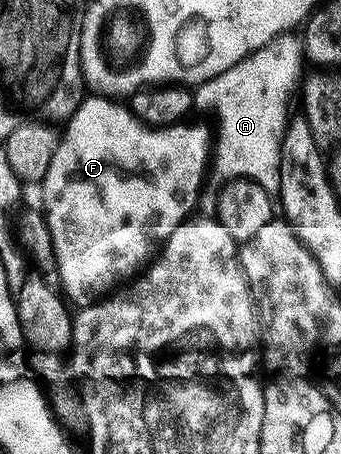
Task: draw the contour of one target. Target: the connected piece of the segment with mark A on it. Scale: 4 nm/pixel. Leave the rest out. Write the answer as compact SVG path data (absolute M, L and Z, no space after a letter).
M291 32L279 35L194 91L194 105L215 110L219 121L215 134L213 130L213 168L215 164L220 180L246 176L270 192L278 191L279 158L283 155L283 134L289 121L287 109L295 85L301 82L303 62L305 66L305 46L295 36Z

